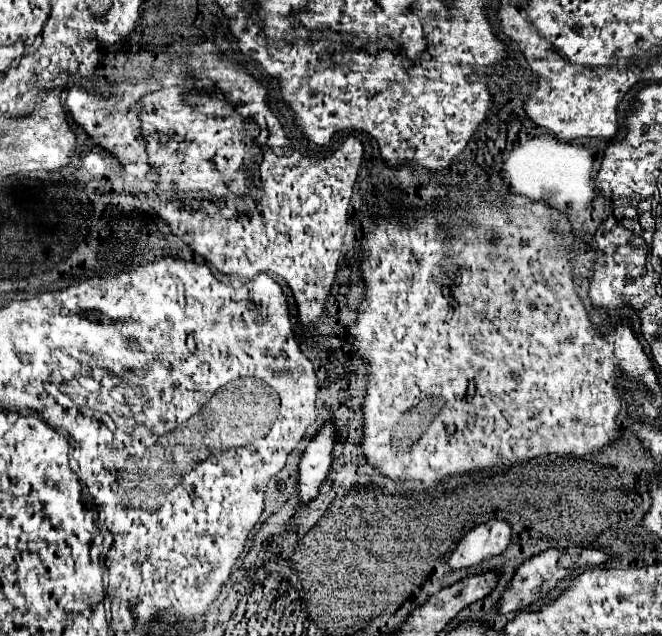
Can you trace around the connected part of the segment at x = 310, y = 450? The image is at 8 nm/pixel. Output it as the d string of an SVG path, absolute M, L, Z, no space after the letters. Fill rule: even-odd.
M328 423L320 429L318 437L306 447L302 461L300 461L300 499L302 503L308 503L318 495L320 483L328 475L330 459L332 459L332 443L334 443L334 425Z

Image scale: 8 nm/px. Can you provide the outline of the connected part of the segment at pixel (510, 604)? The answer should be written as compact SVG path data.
M548 549L528 561L516 571L512 583L500 601L500 611L510 613L528 607L530 603L544 597L558 581L562 581L568 573L568 567L560 567L562 551Z

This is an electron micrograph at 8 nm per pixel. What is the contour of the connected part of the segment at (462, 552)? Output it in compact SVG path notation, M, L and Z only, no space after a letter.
M490 519L462 537L450 557L452 569L462 569L480 563L486 557L500 555L512 539L512 525L504 519Z

